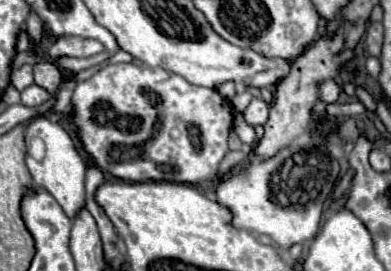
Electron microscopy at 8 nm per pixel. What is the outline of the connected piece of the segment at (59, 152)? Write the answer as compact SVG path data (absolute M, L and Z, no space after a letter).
M36 116L28 122L26 126L26 140L30 138L42 138L44 144L46 144L46 156L38 162L30 156L26 156L26 164L28 164L28 170L34 178L34 184L46 188L56 200L58 204L62 206L62 210L74 218L74 212L78 212L78 208L84 206L84 198L86 198L86 192L84 192L84 174L86 174L86 162L82 158L82 154L78 152L72 136L68 134L68 130L58 124L58 122L52 122L48 116Z

